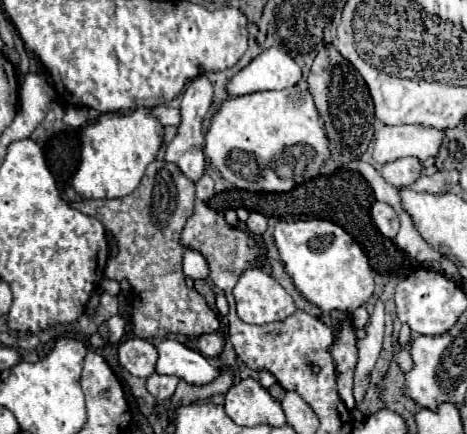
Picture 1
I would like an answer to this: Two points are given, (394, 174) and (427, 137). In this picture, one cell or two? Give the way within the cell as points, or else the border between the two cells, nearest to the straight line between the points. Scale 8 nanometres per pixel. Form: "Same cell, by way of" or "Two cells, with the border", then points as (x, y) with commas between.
Two cells, with the border (379, 166), (409, 156), (414, 156), (422, 162)

